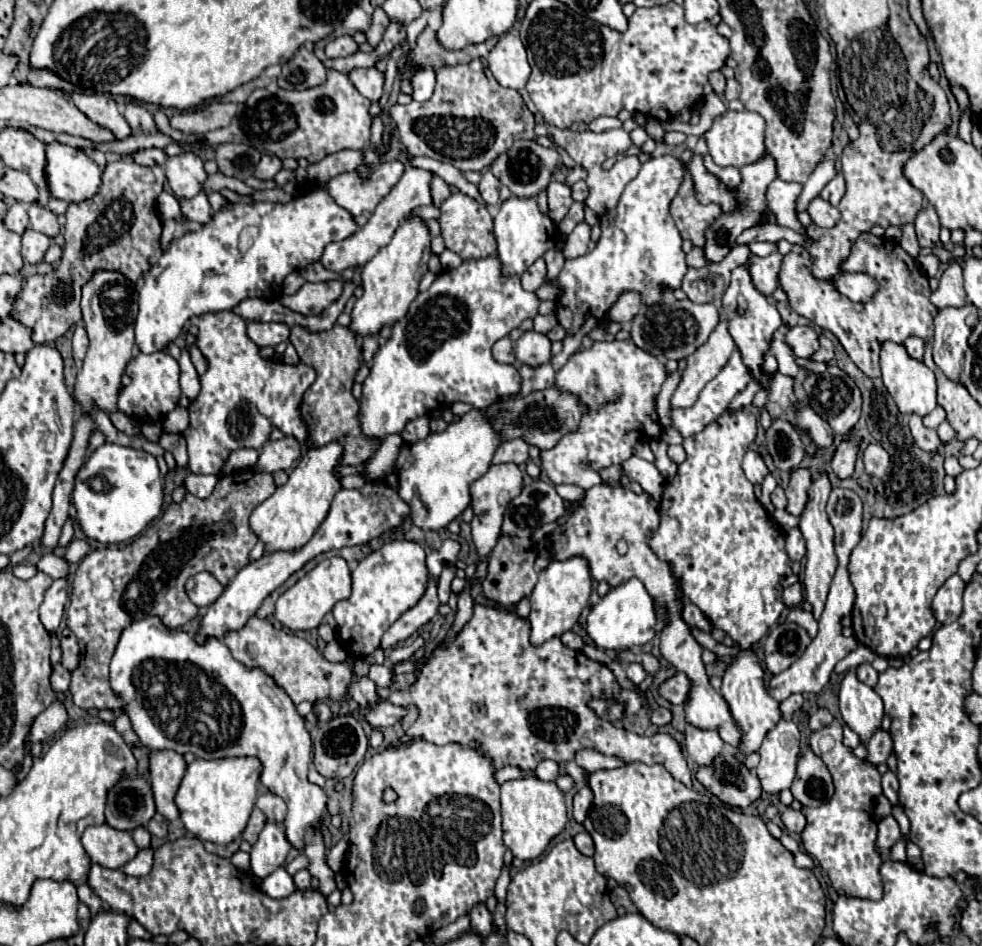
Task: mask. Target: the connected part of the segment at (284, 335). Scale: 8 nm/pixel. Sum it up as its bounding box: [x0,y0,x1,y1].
[247,321,289,347]

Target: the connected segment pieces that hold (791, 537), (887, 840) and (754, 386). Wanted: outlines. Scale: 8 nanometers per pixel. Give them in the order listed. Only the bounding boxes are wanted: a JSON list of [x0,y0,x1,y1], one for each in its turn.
[[787,527,807,561],[879,815,899,857],[727,379,760,411]]

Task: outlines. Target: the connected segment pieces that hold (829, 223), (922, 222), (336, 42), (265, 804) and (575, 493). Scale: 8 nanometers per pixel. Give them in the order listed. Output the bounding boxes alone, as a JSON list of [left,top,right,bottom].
[[807,197,839,227],[915,205,939,247],[325,35,359,59],[257,793,286,823],[556,484,585,502]]

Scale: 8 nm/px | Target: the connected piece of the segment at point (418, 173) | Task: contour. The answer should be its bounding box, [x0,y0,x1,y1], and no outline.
[321,167,433,273]

